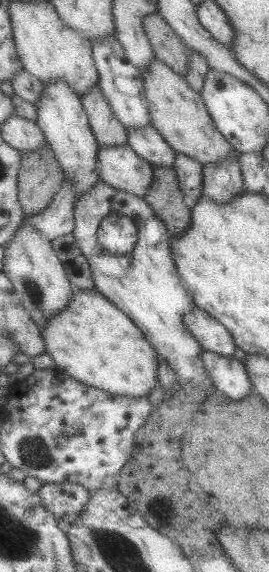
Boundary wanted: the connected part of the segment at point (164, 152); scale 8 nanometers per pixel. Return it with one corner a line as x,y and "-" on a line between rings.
153,124
146,128
130,128
130,142
140,156
155,166
177,169
179,152

